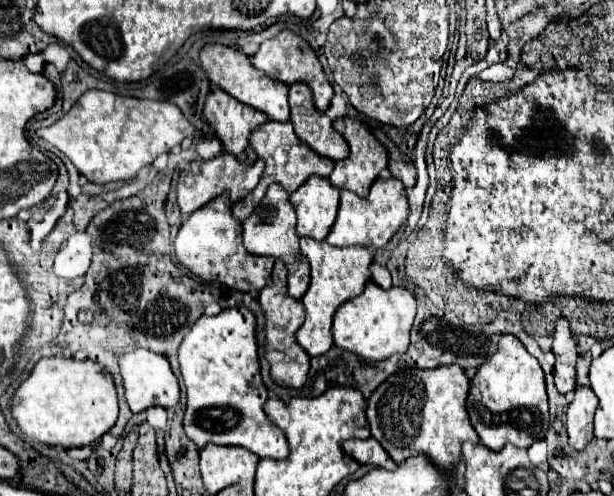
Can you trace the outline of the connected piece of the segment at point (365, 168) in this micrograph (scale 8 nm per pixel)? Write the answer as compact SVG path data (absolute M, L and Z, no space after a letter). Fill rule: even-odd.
M337 118L333 120L333 128L343 134L349 142L349 156L345 160L339 160L335 164L335 170L331 172L329 180L333 182L333 186L337 186L339 190L351 190L357 196L365 198L369 194L369 186L379 178L379 174L387 168L387 150L385 146L369 132L369 128L361 122L361 120L353 120L353 118Z

